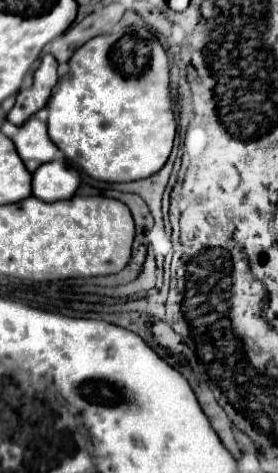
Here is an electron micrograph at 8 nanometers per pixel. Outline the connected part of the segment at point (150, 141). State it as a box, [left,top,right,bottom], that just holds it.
[48,26,176,182]

